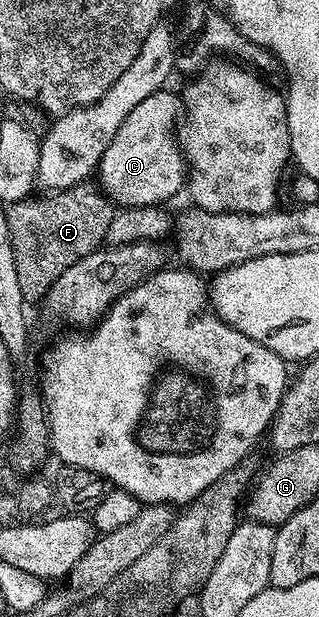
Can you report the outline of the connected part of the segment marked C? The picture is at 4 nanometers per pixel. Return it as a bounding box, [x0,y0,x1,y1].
[96,87,188,207]

